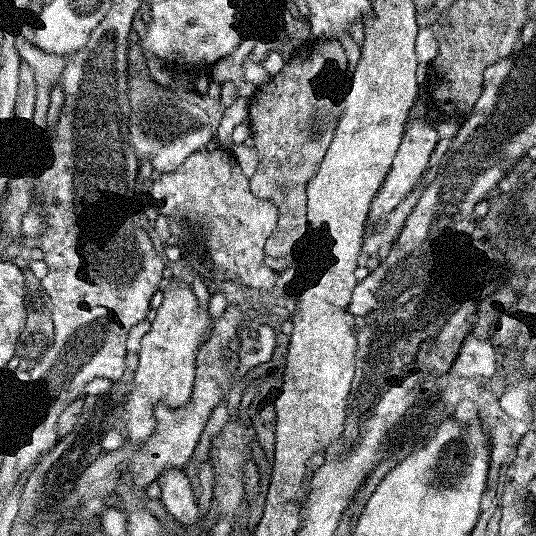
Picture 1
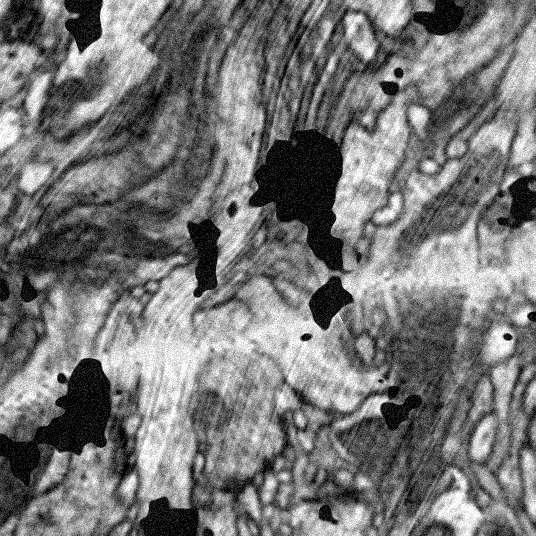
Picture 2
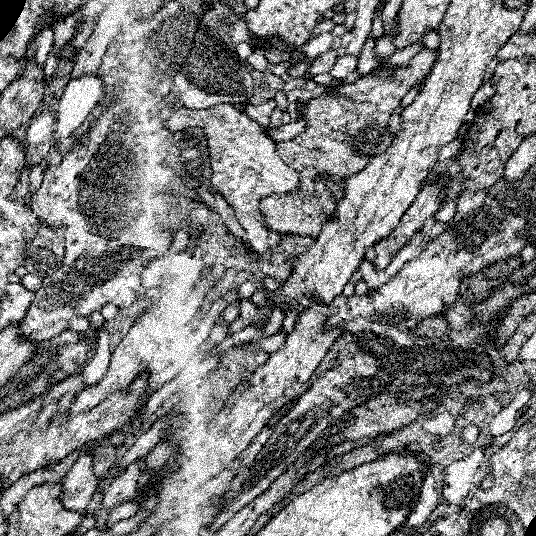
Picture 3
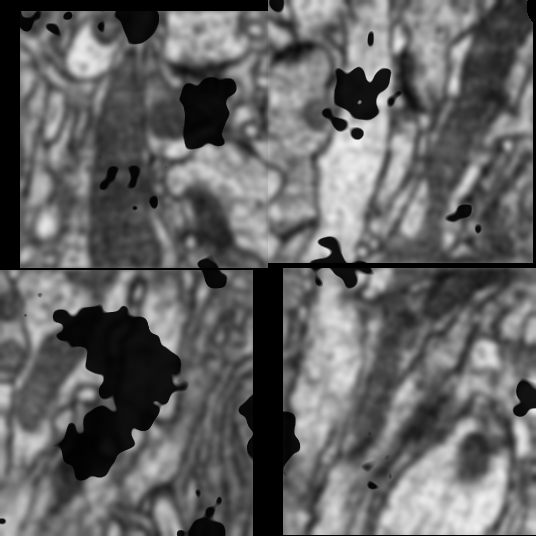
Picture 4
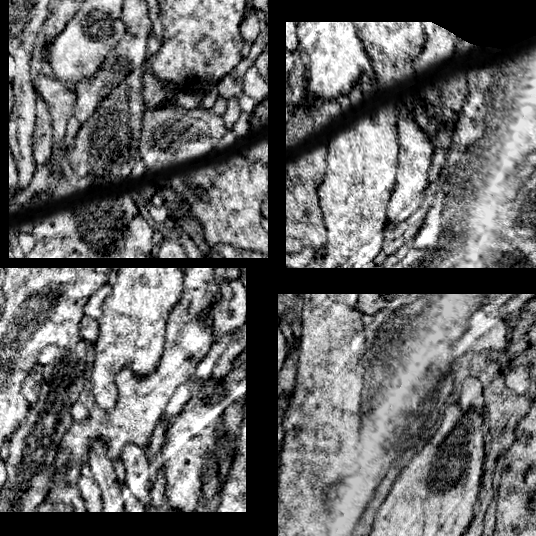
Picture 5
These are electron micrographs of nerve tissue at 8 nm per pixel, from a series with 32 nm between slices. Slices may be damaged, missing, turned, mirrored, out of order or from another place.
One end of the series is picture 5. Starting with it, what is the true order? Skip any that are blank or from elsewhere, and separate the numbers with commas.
5, 1, 4, 2, 3

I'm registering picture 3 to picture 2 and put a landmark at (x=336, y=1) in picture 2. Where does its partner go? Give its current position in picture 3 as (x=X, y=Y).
(x=87, y=522)

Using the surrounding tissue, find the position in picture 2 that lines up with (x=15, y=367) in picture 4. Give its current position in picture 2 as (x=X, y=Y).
(x=493, y=206)

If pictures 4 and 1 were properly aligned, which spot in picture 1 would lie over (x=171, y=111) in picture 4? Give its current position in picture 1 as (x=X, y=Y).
(x=160, y=112)

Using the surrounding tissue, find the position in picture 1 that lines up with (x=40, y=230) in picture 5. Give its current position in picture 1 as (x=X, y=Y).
(x=50, y=259)

